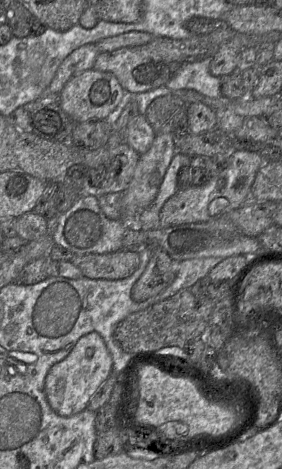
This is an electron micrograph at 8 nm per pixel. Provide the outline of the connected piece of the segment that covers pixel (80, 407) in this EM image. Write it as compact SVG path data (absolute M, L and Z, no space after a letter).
M97 332L83 335L71 352L50 368L45 378L44 390L50 407L63 417L82 412L112 370L113 359L102 336Z

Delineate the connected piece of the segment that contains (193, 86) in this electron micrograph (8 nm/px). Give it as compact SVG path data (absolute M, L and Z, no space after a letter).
M212 58L183 63L175 75L166 83L171 90L190 89L209 98L219 98L222 78L210 72Z

